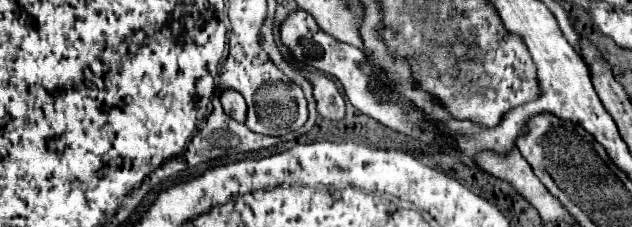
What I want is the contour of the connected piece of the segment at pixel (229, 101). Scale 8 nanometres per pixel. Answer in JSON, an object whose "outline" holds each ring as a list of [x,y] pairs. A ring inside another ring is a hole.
{"outline":[[[232,88],[222,90],[222,92],[220,92],[220,102],[222,102],[222,108],[224,108],[224,112],[226,112],[228,116],[232,116],[232,118],[238,120],[238,122],[244,122],[246,102],[244,102],[244,98],[242,98],[236,90],[232,90]]]}

